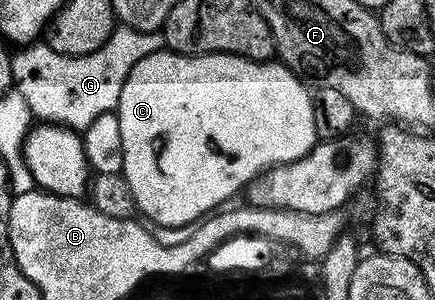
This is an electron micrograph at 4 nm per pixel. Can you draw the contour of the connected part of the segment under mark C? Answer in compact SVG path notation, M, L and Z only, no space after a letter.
M162 51L147 55L147 59L139 59L127 75L127 83L123 83L123 91L119 95L119 103L115 110L119 119L119 131L123 134L123 167L127 183L131 187L131 195L135 199L140 215L149 216L159 225L167 228L179 228L180 225L193 225L200 222L210 211L224 206L228 197L244 190L249 182L273 168L275 165L286 165L303 155L307 155L318 144L315 131L315 111L310 90L305 90L306 82L294 73L288 65L277 59L268 61L252 61L246 57L236 57L230 53L202 53L186 55L172 51Z

